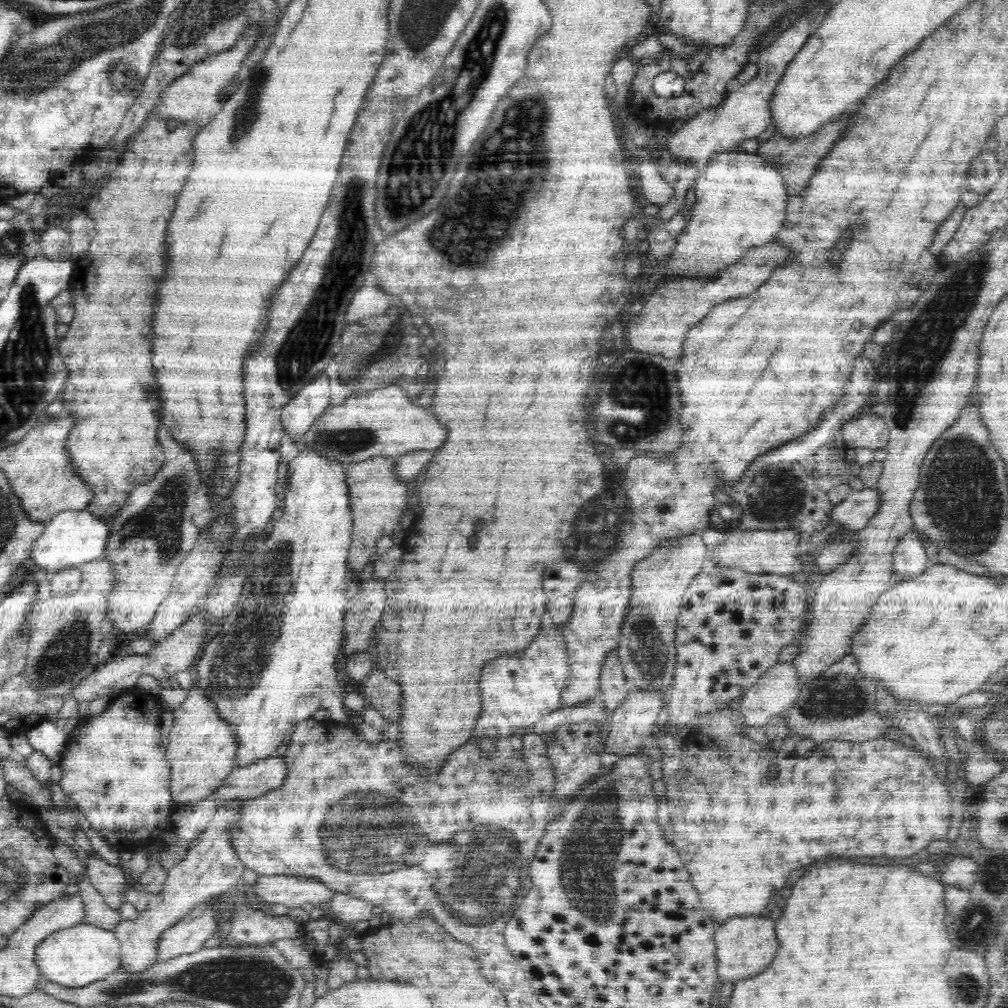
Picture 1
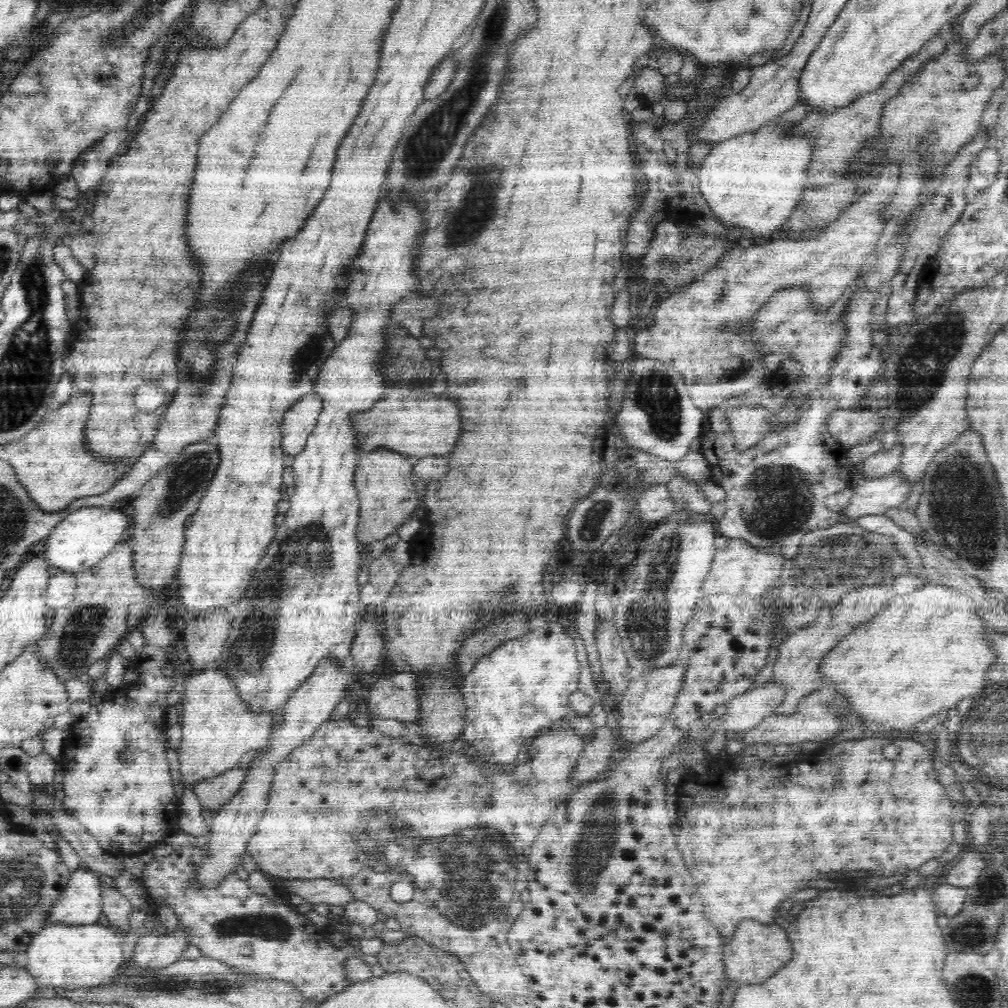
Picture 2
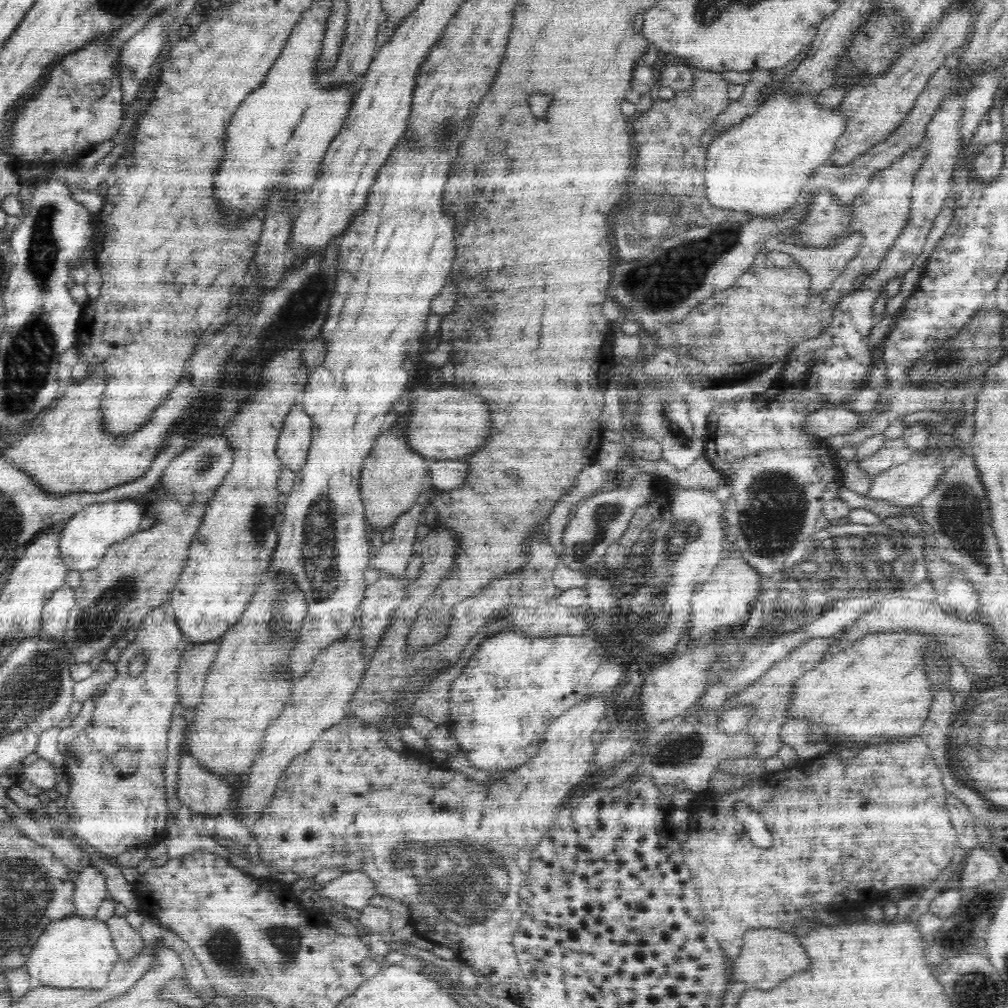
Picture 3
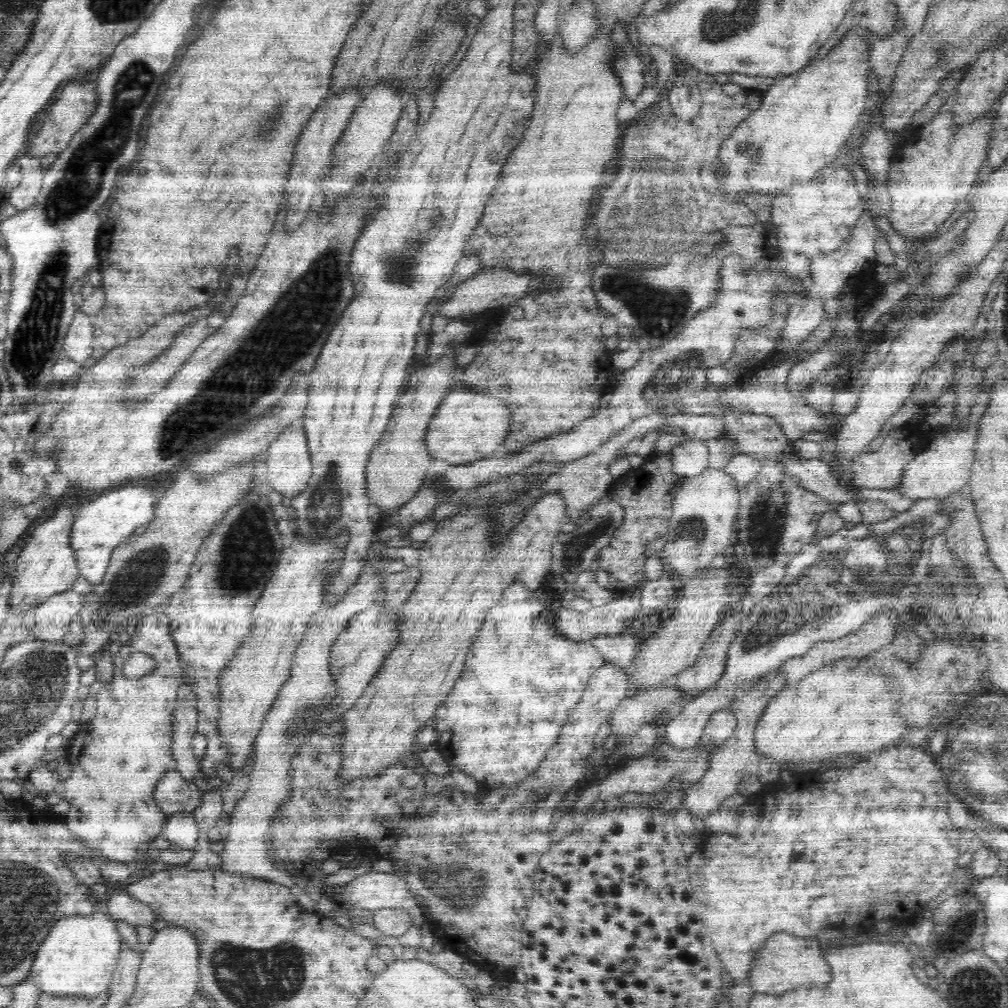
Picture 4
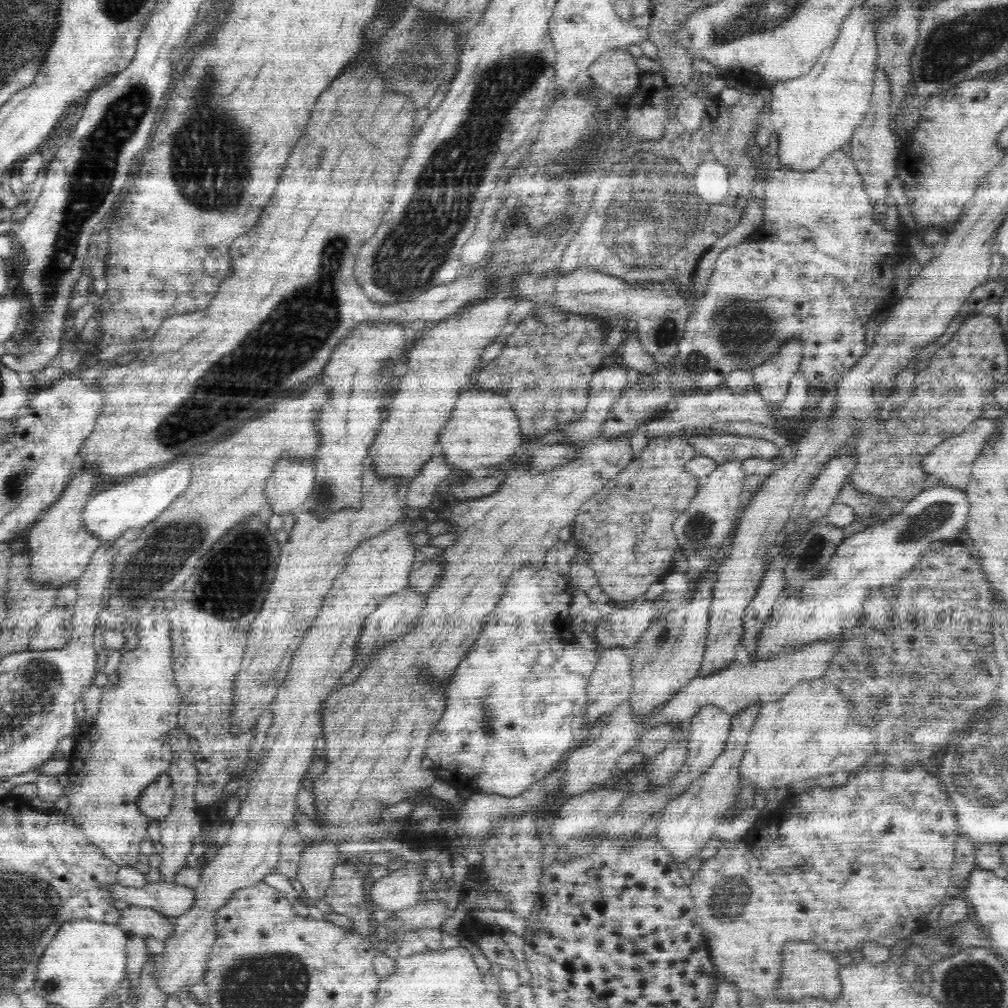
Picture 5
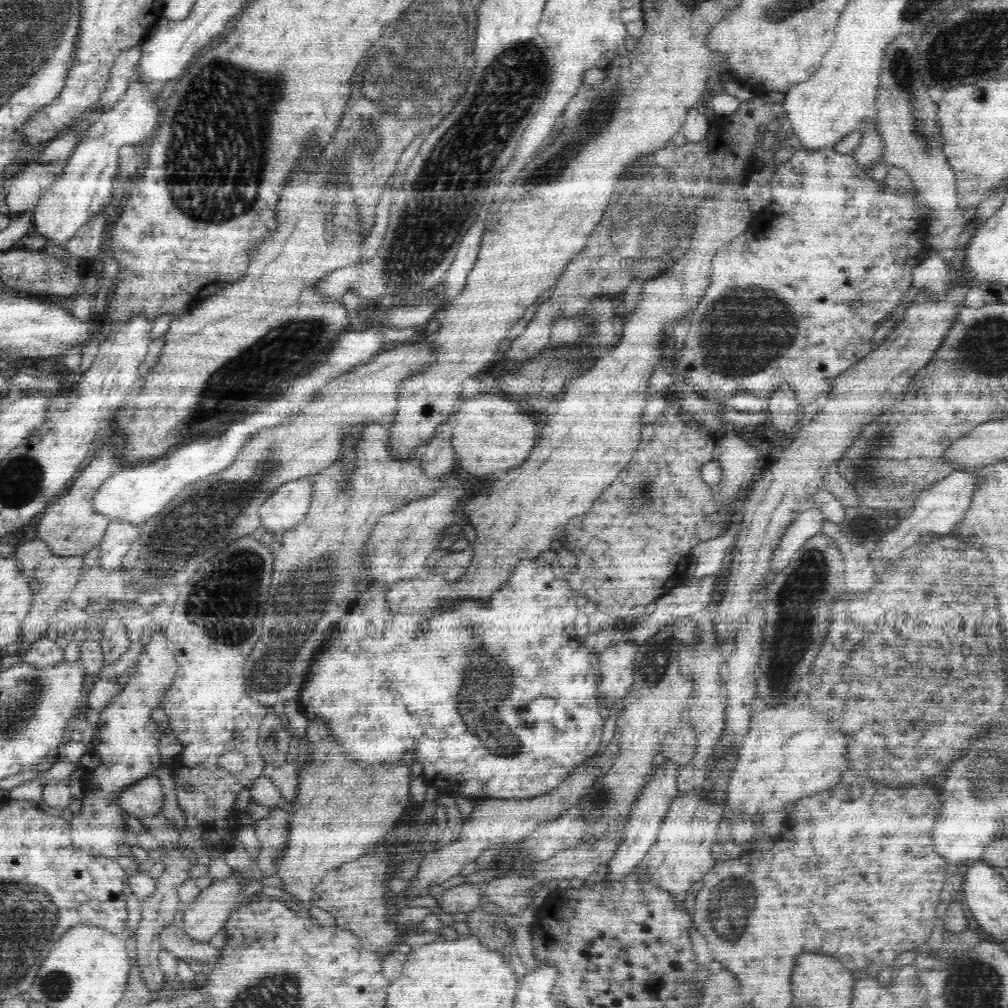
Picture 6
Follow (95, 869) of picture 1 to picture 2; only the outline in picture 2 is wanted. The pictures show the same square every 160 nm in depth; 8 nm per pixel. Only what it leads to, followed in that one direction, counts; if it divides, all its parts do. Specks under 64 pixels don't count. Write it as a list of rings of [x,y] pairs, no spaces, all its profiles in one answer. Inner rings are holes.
[[[102,882],[102,906],[104,917],[111,922],[109,926],[113,930],[126,934],[132,929],[128,920],[130,913],[134,910],[132,905],[115,886],[114,888],[108,887],[104,882]]]

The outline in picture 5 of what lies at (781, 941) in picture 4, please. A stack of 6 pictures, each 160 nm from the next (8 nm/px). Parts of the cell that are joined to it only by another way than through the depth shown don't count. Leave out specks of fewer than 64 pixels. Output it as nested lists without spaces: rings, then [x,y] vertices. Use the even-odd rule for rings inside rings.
[[[788,942],[784,946],[782,954],[784,962],[784,972],[780,972],[780,982],[776,988],[776,996],[782,1001],[798,1001],[804,996],[820,996],[824,1000],[836,1000],[842,992],[840,974],[838,974],[838,962],[834,960],[832,954],[820,950],[816,944],[810,942]]]

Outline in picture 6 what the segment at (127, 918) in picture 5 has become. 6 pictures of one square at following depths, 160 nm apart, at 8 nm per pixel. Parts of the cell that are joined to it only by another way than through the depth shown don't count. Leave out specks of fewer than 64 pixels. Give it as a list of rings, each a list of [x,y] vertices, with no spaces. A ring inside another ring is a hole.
[[[170,924],[168,928],[164,928],[160,938],[164,949],[172,952],[178,959],[184,959],[185,961],[193,960],[202,965],[215,966],[218,958],[222,955],[220,950],[211,946],[210,943],[194,941],[182,927],[176,926],[176,924]]]

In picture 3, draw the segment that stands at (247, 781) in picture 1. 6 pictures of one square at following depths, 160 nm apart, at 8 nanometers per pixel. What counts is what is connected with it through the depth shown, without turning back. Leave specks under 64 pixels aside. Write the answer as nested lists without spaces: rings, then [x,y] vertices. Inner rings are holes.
[[[183,752],[176,784],[176,798],[194,814],[217,816],[228,808],[236,785],[223,780],[223,776],[203,769],[192,755]]]

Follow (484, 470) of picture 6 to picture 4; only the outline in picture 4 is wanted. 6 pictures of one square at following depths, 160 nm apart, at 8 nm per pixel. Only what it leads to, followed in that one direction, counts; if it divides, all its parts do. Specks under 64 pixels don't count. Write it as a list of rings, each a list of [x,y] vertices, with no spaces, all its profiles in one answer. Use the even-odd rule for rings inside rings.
[[[452,390],[446,394],[440,410],[432,416],[428,426],[426,446],[433,459],[440,458],[449,464],[466,464],[480,458],[500,458],[508,450],[504,440],[508,436],[510,426],[510,410],[498,398],[480,396],[470,390]]]

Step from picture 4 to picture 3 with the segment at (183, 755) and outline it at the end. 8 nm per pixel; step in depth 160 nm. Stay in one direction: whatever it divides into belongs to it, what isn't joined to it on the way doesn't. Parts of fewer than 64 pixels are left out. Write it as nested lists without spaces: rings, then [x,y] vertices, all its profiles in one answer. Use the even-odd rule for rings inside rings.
[[[220,643],[188,644],[178,670],[178,709],[189,709],[187,717],[202,703],[206,678],[219,654]]]

